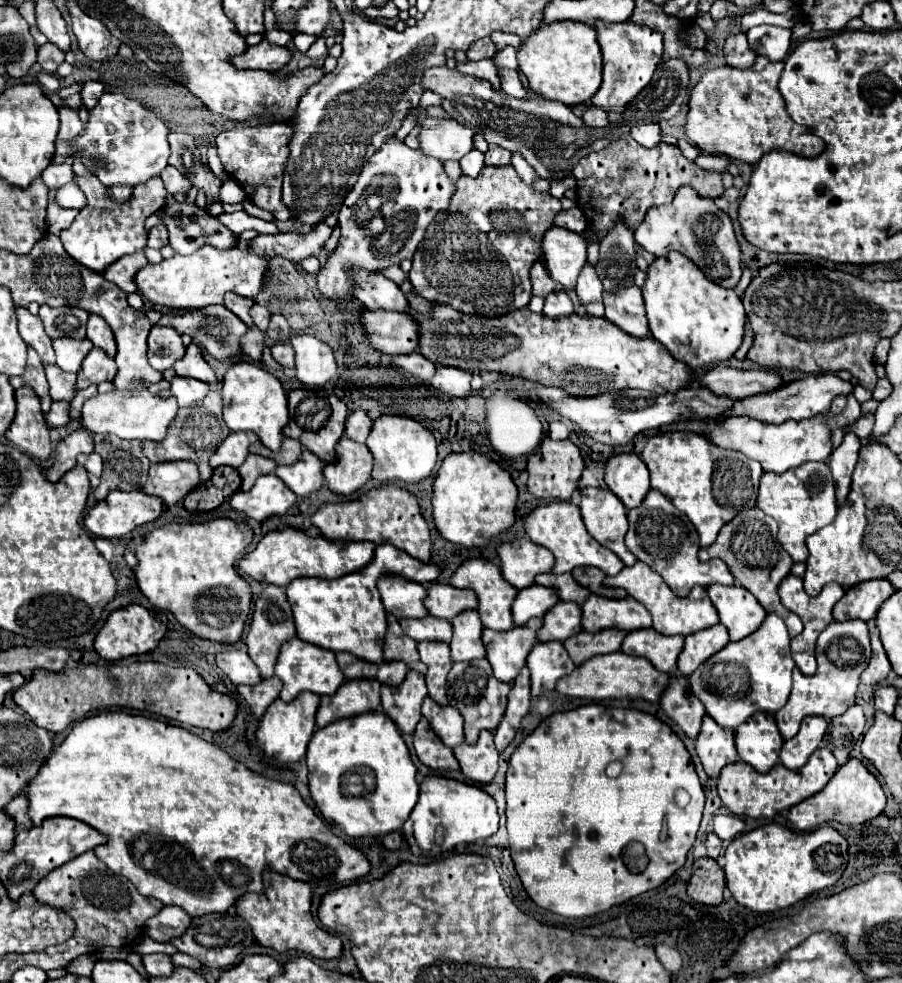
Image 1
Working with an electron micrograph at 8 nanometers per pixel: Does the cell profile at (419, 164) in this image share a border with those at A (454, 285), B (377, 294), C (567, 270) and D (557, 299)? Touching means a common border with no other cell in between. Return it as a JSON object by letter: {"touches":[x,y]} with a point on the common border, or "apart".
{"A":{"touches":[432,221]},"B":{"touches":[355,280]},"C":"apart","D":"apart"}

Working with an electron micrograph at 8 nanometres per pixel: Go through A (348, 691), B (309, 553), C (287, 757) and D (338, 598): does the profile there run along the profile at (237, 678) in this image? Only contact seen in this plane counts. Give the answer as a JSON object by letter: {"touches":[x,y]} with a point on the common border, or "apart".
{"A":"apart","B":"apart","C":"apart","D":"apart"}

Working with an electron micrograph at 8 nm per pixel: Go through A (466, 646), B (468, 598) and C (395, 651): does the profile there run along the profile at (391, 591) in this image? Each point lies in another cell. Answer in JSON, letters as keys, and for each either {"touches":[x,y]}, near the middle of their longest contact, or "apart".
{"A":"apart","B":{"touches":[424,600]},"C":{"touches":[394,616]}}

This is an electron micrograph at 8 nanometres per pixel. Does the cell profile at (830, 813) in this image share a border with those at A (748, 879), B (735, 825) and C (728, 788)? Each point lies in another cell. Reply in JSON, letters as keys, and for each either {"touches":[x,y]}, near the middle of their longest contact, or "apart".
{"A":{"touches":[808,830]},"B":"apart","C":{"touches":[816,792]}}

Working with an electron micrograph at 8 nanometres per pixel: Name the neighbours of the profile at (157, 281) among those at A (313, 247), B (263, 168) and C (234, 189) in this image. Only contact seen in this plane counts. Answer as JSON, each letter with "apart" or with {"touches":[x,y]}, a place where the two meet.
{"A":{"touches":[256,252]},"B":"apart","C":"apart"}

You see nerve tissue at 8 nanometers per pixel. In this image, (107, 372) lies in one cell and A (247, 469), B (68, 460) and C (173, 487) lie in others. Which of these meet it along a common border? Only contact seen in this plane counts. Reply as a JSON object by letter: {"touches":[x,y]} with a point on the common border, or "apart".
{"A":"apart","B":"apart","C":"apart"}

